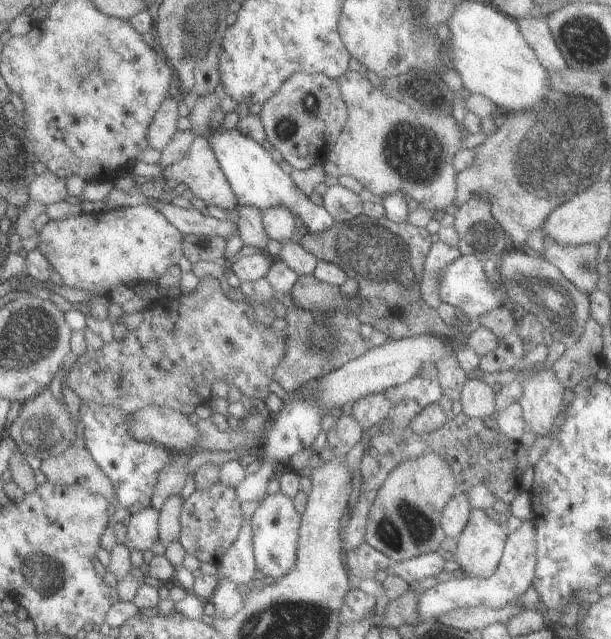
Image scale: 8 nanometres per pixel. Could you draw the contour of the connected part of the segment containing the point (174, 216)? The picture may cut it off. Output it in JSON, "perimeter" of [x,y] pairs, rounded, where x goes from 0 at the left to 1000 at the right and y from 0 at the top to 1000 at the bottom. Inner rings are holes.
{"perimeter":[[[239,311],[239,321],[260,329],[275,351],[280,351],[296,368],[354,368],[373,374],[386,368],[386,351],[375,344],[354,344],[336,330],[314,326],[293,326],[286,315],[270,315],[267,319],[257,311]]]}

